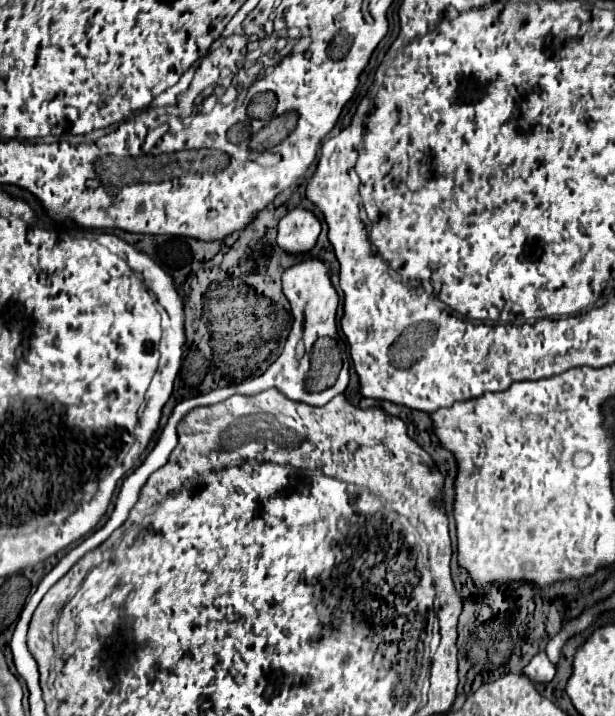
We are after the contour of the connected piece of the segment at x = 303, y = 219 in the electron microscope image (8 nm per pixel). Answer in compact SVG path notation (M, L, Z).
M290 210L278 224L278 244L282 250L300 254L308 252L320 234L320 220L310 210Z

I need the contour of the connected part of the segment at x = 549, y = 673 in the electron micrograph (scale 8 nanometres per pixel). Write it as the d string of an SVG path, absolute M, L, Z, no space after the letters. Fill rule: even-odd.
M538 652L528 662L528 666L524 668L524 674L534 682L550 682L554 678L554 674L556 674L556 668L554 668L554 664L548 660L548 656L544 652Z

